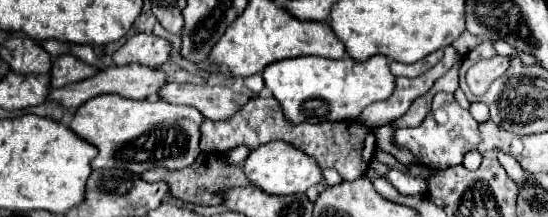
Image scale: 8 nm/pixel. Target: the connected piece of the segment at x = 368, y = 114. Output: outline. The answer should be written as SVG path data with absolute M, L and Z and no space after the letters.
M449 46L445 48L445 56L441 58L441 62L435 68L427 70L427 74L421 74L417 78L395 78L393 94L383 102L367 106L357 120L371 128L379 128L383 124L393 122L395 118L401 118L415 102L415 98L421 98L425 92L429 92L435 80L441 78L453 64L457 64L459 58L459 52L453 46Z

